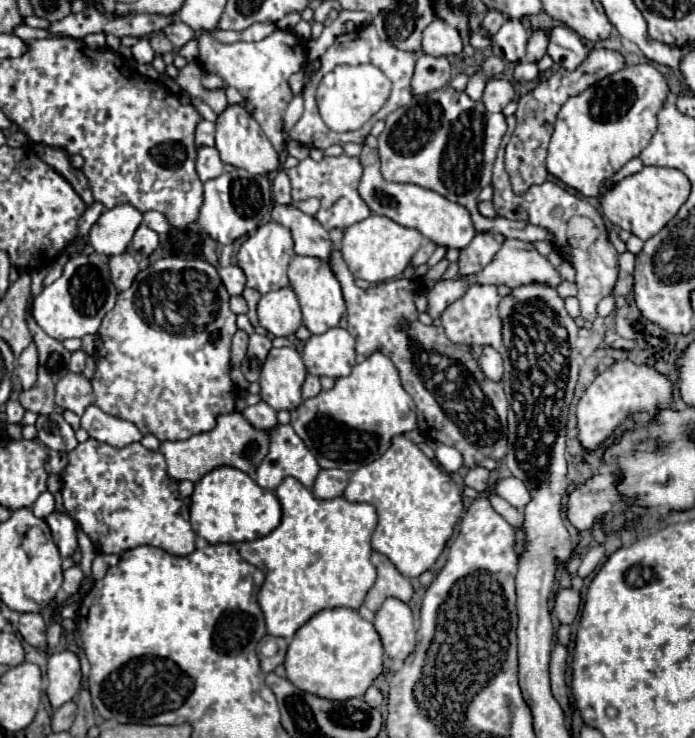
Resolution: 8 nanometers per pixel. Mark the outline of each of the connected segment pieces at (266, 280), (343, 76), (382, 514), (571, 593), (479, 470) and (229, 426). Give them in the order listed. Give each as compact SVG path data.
M269 221L265 225L261 225L241 245L241 249L237 253L237 263L247 277L247 287L257 289L259 293L269 293L269 291L275 291L275 289L281 289L281 287L289 287L287 267L289 267L289 261L293 259L293 255L295 255L295 251L293 251L291 231L277 221Z
M337 65L325 73L317 85L317 107L325 125L333 131L355 131L367 123L387 101L391 91L389 79L373 65Z
M403 435L393 439L393 447L381 459L367 463L365 467L359 467L351 475L351 481L343 497L351 503L369 503L377 509L379 525L371 537L371 547L387 555L397 567L397 571L405 577L419 577L421 573L429 571L435 565L447 539L453 535L453 527L459 521L461 511L463 511L461 489L413 441L409 441Z
M567 587L567 589L561 589L555 597L555 615L559 617L561 623L573 623L577 611L579 611L579 603L581 603L581 595L579 591L575 591L573 587Z
M475 467L465 475L465 485L479 493L487 491L487 481L489 481L489 471L483 467Z
M229 413L229 415L219 415L215 429L207 433L193 435L185 441L163 441L159 449L165 459L167 459L167 473L173 481L193 481L197 483L203 475L209 471L229 465L235 467L247 475L255 475L255 469L259 467L261 459L269 453L269 435L267 431L255 429L247 419L243 419L241 413Z

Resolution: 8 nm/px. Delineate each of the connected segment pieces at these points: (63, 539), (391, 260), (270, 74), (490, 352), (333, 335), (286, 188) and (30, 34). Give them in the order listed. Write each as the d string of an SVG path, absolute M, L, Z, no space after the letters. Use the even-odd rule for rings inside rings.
M51 513L47 519L47 525L53 533L53 539L59 547L61 557L73 555L77 549L77 533L75 533L75 521L67 513Z
M371 215L345 229L345 237L341 241L341 255L355 279L381 283L403 275L403 271L411 263L411 257L417 253L421 243L423 243L423 235L417 229L403 227L391 221L389 217Z
M275 29L269 37L257 43L237 41L227 45L227 43L219 43L209 31L199 35L197 43L199 43L199 63L203 71L219 75L225 81L225 85L235 87L243 95L243 99L247 99L253 105L251 115L261 125L271 145L279 153L285 151L285 135L281 123L283 123L285 107L293 99L289 77L305 67L305 41L299 39L293 31Z
M493 347L483 349L483 355L479 357L479 365L481 365L483 373L487 375L487 379L491 379L491 381L503 379L503 359L501 359L499 351L495 351Z
M333 327L323 335L311 335L303 349L303 363L311 375L345 377L357 363L355 339L341 327Z
M279 171L273 179L273 201L277 205L293 205L291 185L289 185L289 177L285 175L285 171Z
M17 25L13 29L13 35L21 37L21 39L37 39L37 37L55 37L55 35L49 35L45 29L33 29L33 27L27 27L27 25Z

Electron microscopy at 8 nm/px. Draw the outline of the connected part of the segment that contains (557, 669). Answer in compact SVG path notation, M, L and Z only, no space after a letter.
M557 643L551 653L551 663L549 663L549 673L551 673L551 691L557 703L567 709L569 707L569 693L565 685L565 669L567 669L567 649L565 645Z

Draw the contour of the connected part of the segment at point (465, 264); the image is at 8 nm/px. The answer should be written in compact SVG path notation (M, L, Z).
M477 233L477 239L473 239L473 243L459 255L459 273L477 273L485 269L485 265L493 261L499 249L501 245L493 239L491 233Z

